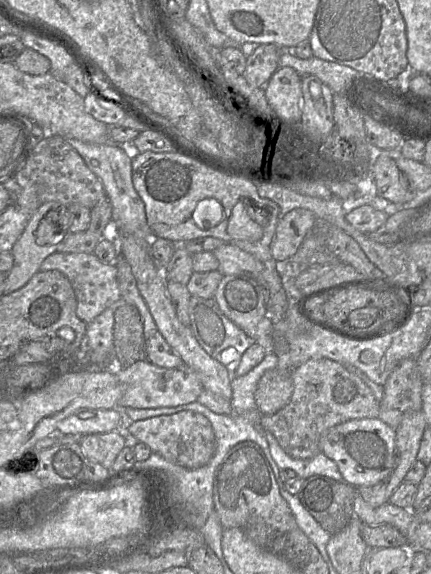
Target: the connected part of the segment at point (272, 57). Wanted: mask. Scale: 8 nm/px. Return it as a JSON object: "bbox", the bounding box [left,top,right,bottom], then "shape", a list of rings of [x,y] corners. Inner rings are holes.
{"bbox":[241,44,292,89],"shape":[[[244,44],[241,45],[242,50],[247,56],[246,69],[244,77],[251,84],[264,89],[265,84],[269,81],[271,76],[279,68],[279,59],[283,50],[292,50],[288,48],[280,48],[274,44]]]}

